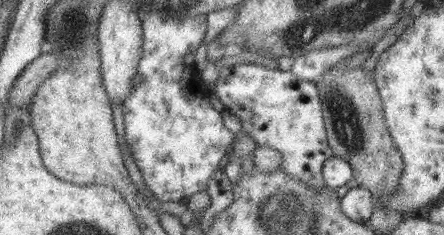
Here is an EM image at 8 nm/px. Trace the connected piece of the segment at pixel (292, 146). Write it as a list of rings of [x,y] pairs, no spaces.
[[[256,63],[234,64],[221,68],[218,72],[214,93],[224,108],[238,118],[241,130],[252,137],[256,147],[268,147],[280,153],[280,171],[284,171],[292,179],[298,179],[303,184],[315,188],[317,192],[326,188],[320,171],[323,162],[330,158],[333,152],[327,142],[320,97],[312,81],[301,81],[289,70],[272,69]]]

